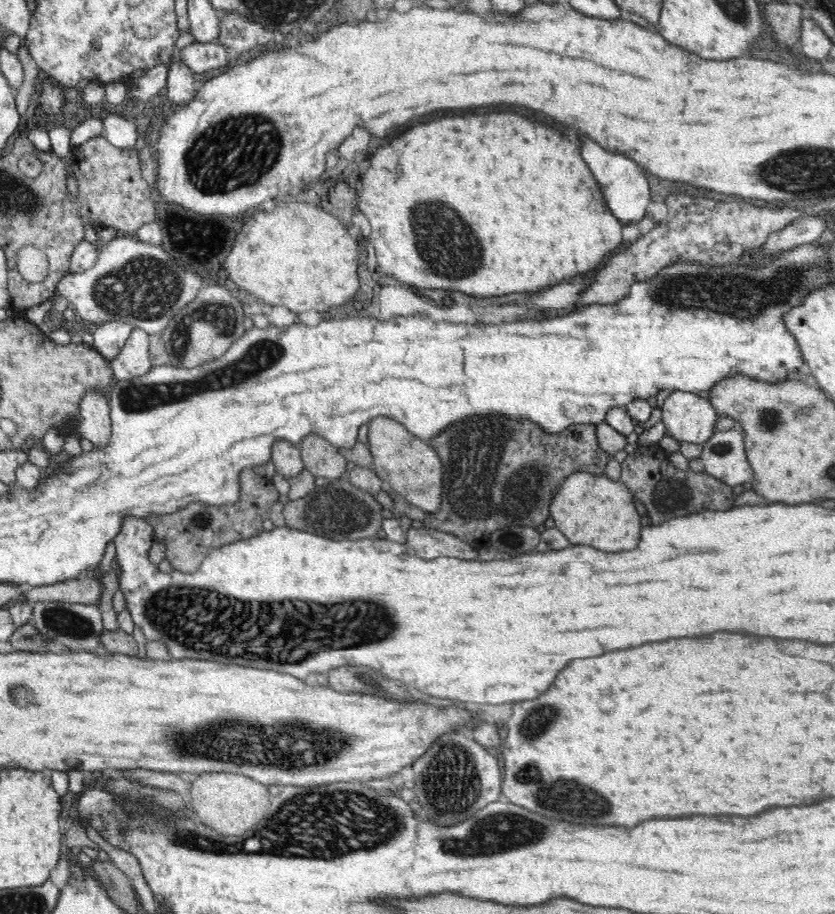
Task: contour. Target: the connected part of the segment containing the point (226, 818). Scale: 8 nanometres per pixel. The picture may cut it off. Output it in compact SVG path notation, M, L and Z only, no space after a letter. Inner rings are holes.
M202 774L190 784L190 800L198 814L198 820L206 822L210 828L224 836L240 836L254 830L264 818L268 818L272 808L272 796L266 784L256 780L234 776L234 774Z

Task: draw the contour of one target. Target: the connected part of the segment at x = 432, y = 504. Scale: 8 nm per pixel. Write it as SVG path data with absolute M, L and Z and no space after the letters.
M376 418L368 424L370 430L370 452L374 456L374 472L380 480L386 482L388 490L394 496L404 498L408 506L418 508L420 512L436 514L442 506L442 488L444 488L444 466L438 458L436 450L432 450L426 442L416 438L404 424L398 424L388 418Z

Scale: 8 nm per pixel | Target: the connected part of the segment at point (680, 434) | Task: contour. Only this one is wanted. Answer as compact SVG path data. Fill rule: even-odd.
M678 392L664 402L662 422L668 428L668 436L676 438L680 444L690 442L704 446L718 432L720 414L714 410L712 402L700 398L692 392Z

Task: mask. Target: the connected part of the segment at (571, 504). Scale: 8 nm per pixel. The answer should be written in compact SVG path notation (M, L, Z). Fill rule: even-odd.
M574 472L572 476L564 480L560 492L550 502L550 516L554 518L560 532L570 540L572 546L588 546L588 548L602 550L602 552L636 550L640 546L640 528L646 522L644 516L638 514L634 492L626 484L612 482L608 476L594 476L588 472Z

